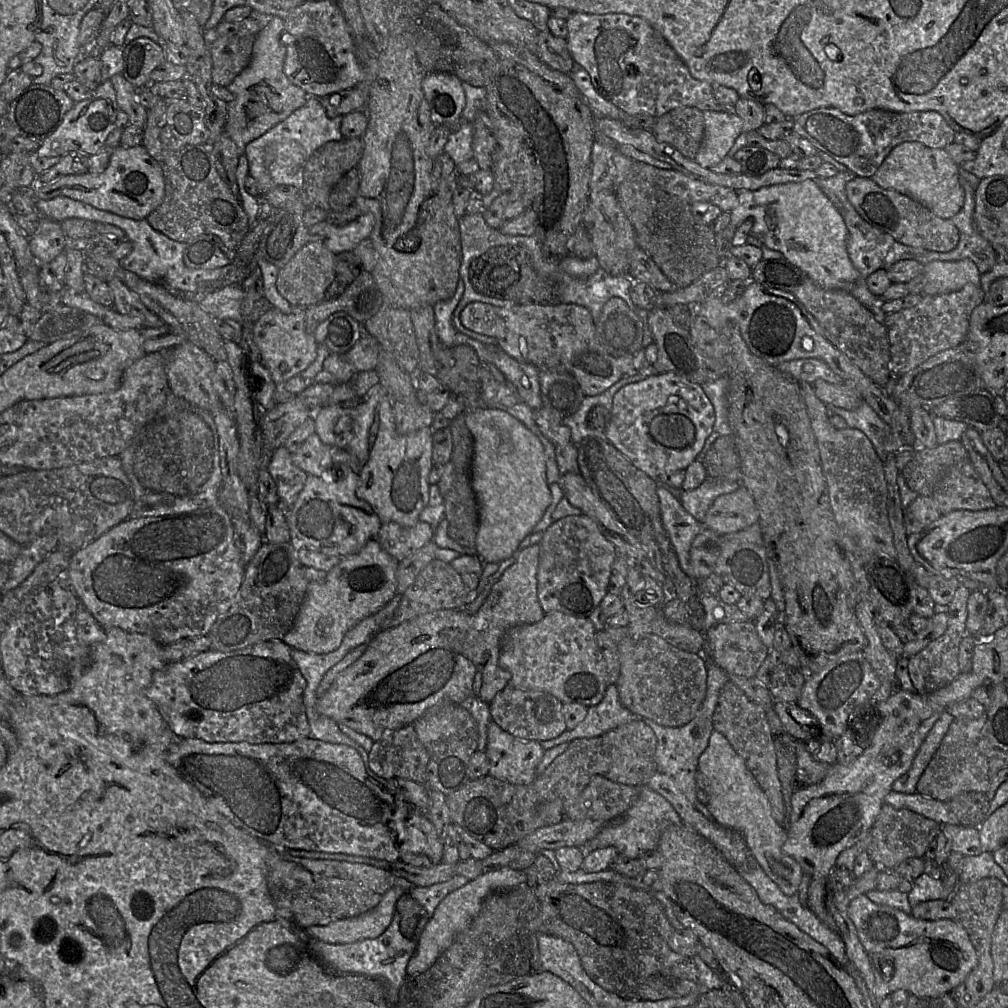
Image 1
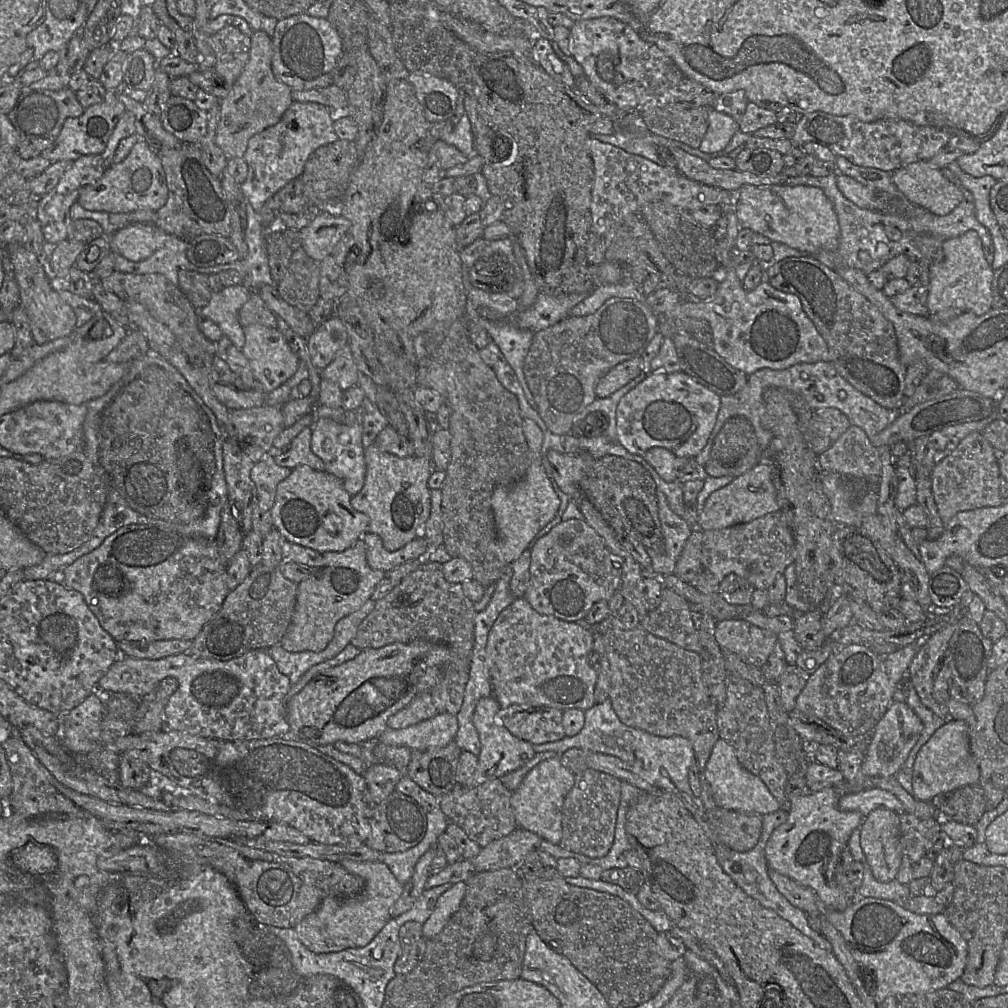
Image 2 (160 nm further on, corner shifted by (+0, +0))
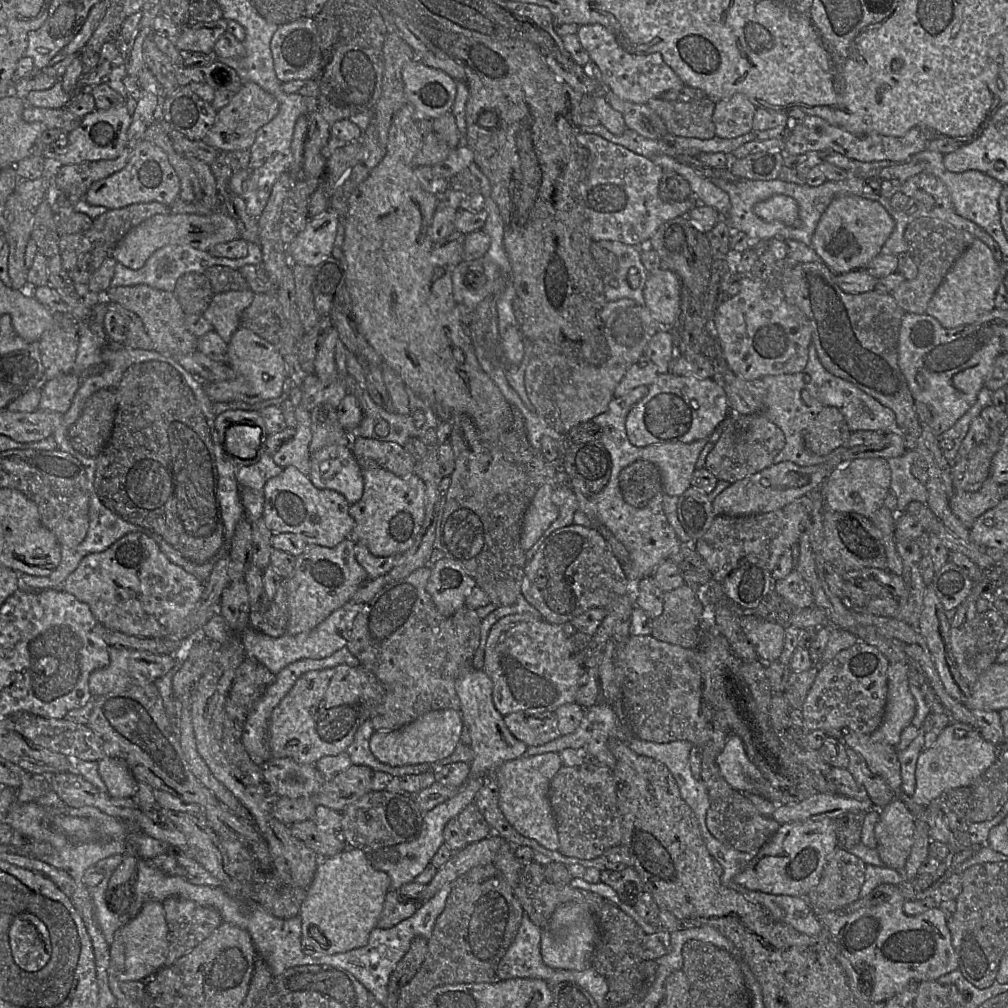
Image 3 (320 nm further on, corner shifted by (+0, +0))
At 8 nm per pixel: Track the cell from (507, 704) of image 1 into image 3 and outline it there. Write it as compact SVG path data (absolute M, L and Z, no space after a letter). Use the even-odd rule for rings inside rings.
M515 712L505 715L504 722L512 735L527 746L544 745L560 736L554 712Z

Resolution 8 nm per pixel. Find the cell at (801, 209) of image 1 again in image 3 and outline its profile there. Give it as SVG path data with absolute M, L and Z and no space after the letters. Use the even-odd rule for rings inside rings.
M774 195L754 205L754 213L766 222L778 221L787 226L794 226L799 219L797 202L785 195Z

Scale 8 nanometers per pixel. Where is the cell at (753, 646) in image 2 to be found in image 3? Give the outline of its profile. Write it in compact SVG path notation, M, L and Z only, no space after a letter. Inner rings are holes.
M755 615L741 616L740 627L764 663L777 660L783 650L785 625Z

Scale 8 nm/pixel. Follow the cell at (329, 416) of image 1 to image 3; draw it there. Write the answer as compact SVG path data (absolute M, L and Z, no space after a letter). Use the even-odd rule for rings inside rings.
M330 445L310 456L309 479L319 489L329 489L342 494L350 505L363 496L362 469L353 456L350 445Z

